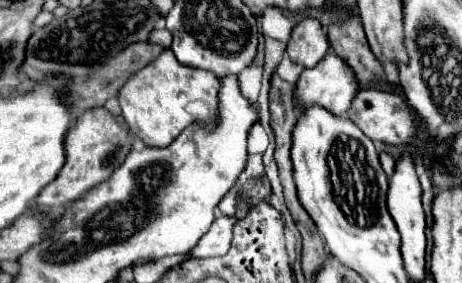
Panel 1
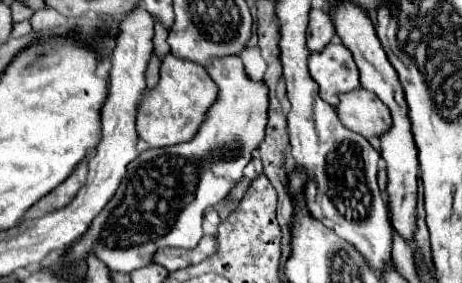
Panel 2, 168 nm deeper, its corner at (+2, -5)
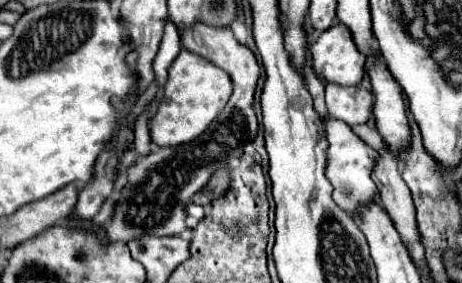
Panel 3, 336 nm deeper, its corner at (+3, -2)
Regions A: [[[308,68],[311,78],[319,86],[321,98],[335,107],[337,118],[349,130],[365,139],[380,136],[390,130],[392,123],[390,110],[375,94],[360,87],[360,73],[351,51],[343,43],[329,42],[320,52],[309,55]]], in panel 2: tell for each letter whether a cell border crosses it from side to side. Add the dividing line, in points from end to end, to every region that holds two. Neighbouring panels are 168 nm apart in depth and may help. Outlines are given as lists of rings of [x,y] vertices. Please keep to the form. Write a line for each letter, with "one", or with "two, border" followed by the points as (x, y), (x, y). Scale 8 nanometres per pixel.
A: two, border (360, 87), (340, 93), (337, 96), (336, 107)

